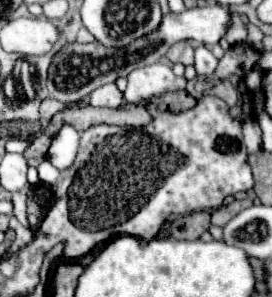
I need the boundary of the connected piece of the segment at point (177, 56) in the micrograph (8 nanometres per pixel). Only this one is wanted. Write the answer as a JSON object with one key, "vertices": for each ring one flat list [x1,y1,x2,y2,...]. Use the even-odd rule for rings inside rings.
{"vertices":[[180,41,176,45,172,45,172,49,168,49,166,57,172,63,182,63,182,65,192,65,194,63,194,47,190,41]]}

